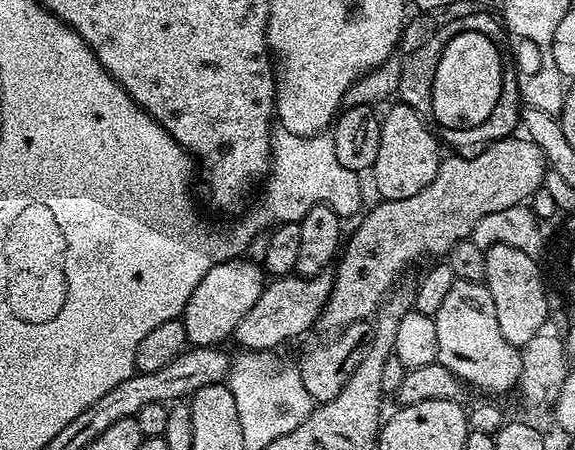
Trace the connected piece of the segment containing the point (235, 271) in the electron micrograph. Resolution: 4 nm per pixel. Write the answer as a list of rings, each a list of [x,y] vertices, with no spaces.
[[[240,257],[217,262],[207,272],[207,276],[203,276],[199,284],[195,284],[195,292],[191,292],[185,311],[179,319],[187,332],[190,347],[220,347],[224,338],[232,339],[235,328],[239,328],[239,320],[243,320],[243,316],[247,316],[247,312],[255,308],[255,300],[259,300],[264,292],[267,278],[258,263],[257,267],[255,263],[245,261],[244,257]]]

